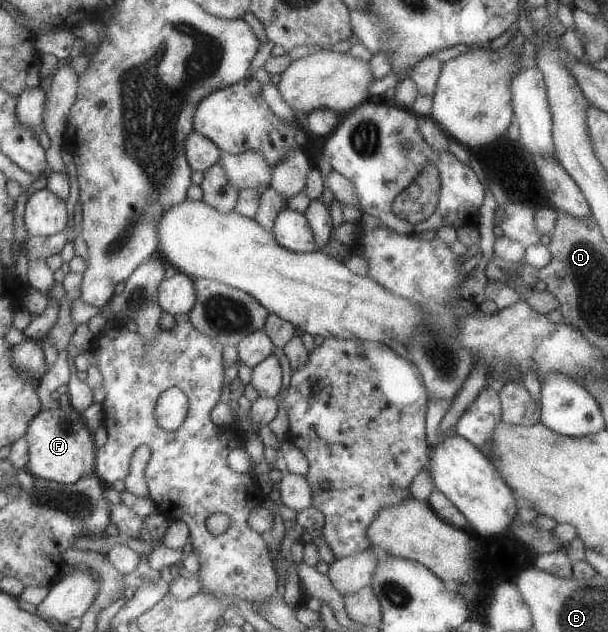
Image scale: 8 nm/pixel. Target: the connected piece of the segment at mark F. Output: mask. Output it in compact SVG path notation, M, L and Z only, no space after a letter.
M71 405L65 408L41 410L27 427L29 461L24 470L34 478L73 485L85 475L96 473L96 447L94 436L86 426L84 417Z

